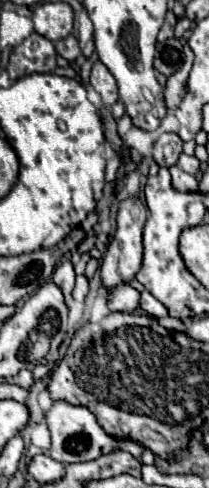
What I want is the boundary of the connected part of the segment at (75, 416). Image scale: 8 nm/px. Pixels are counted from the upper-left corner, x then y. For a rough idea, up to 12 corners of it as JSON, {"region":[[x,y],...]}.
{"region":[[56,401],[46,413],[50,457],[92,461],[144,447],[110,437],[88,407]]}

